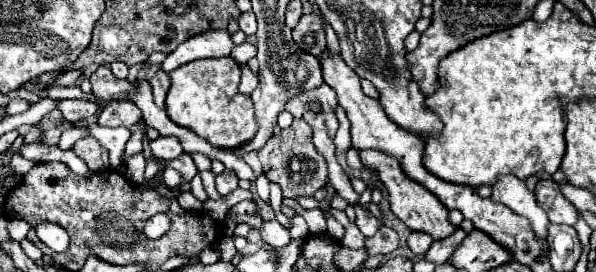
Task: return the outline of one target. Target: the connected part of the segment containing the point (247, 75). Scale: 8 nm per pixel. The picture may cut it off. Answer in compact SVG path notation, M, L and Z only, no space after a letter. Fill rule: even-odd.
M247 64L240 65L242 74L239 91L242 94L251 95L258 86L258 74L250 70Z

